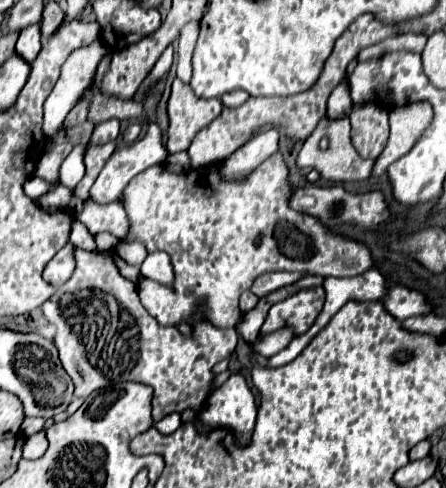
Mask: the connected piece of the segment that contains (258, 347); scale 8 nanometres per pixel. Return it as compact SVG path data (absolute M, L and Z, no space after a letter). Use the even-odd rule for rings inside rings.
M278 330L276 334L266 334L266 336L260 336L256 342L254 342L254 350L266 358L274 356L276 352L280 352L282 348L286 348L292 340L292 330Z

